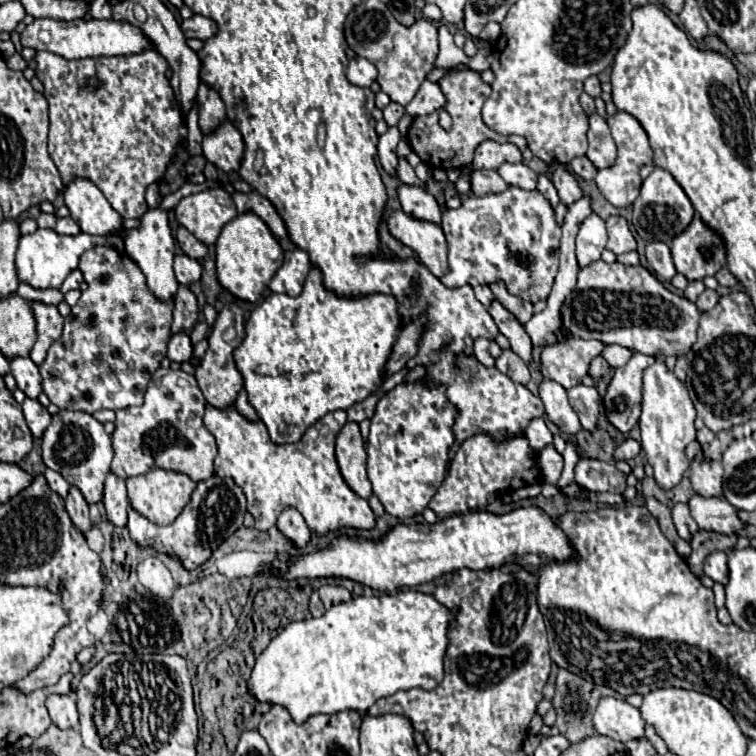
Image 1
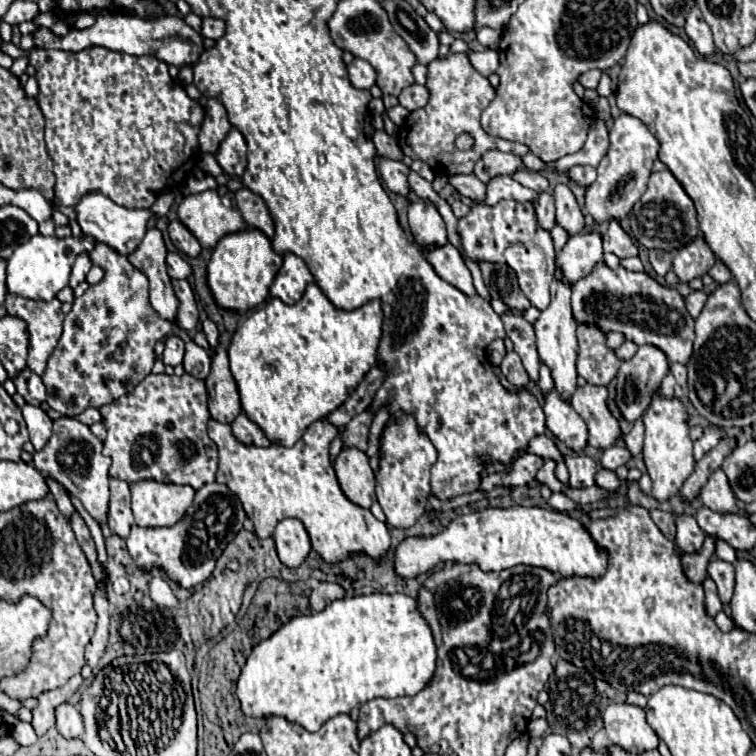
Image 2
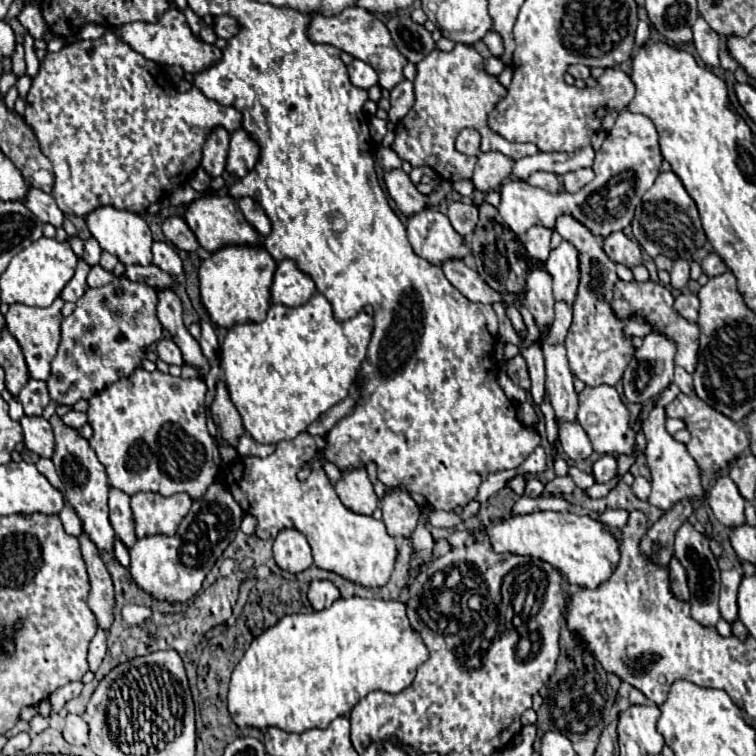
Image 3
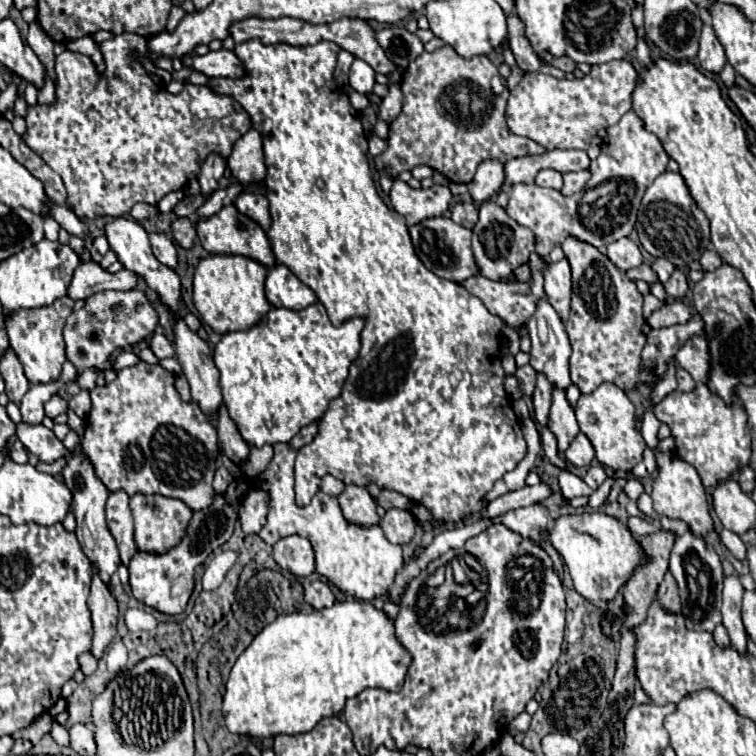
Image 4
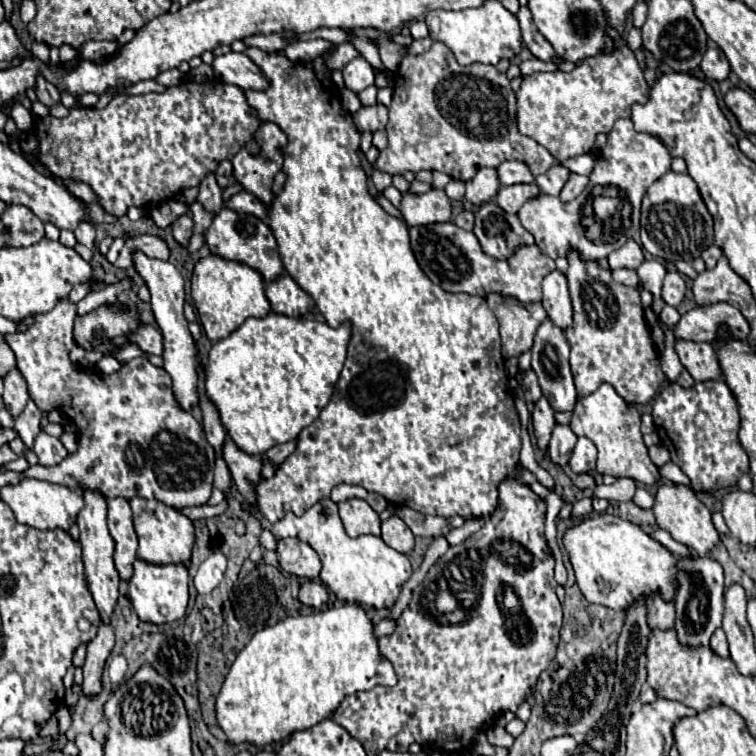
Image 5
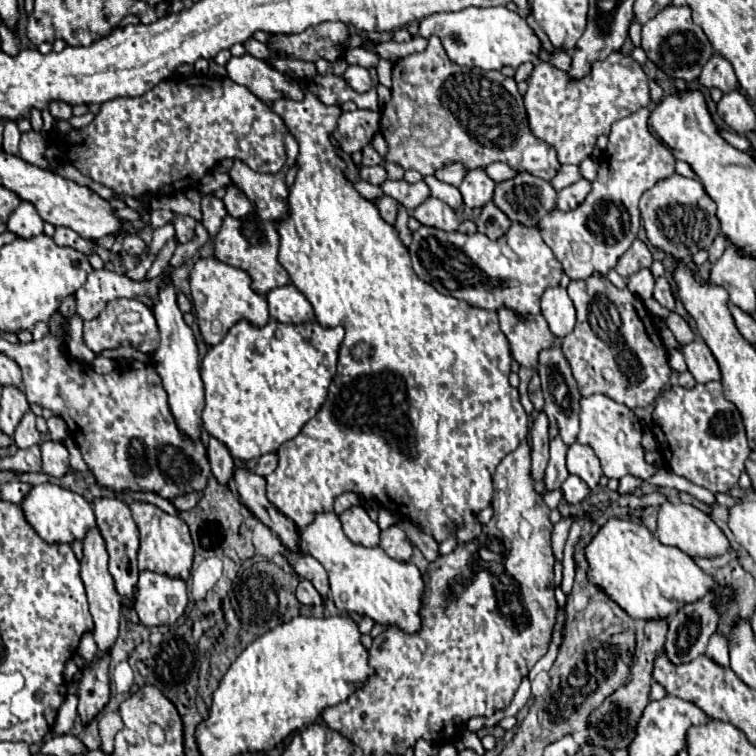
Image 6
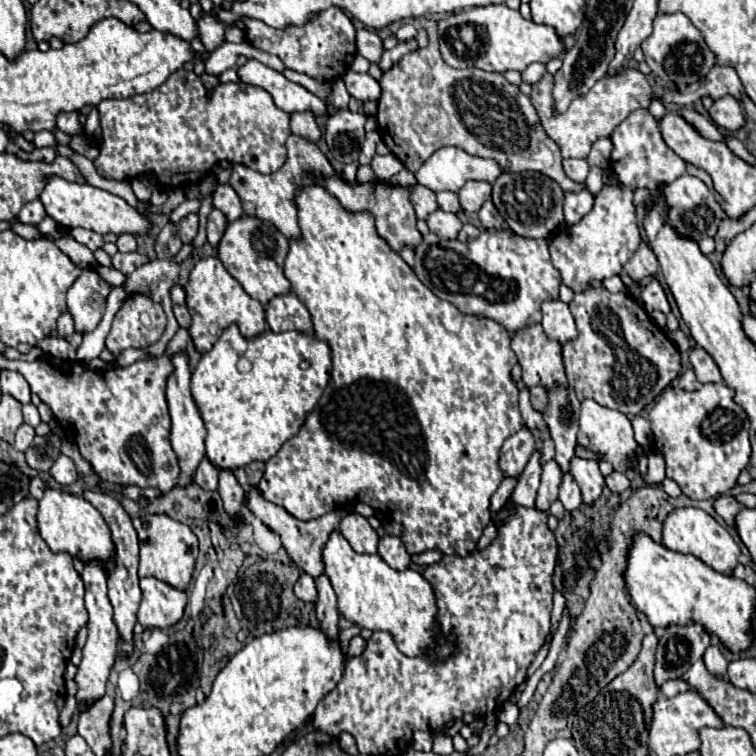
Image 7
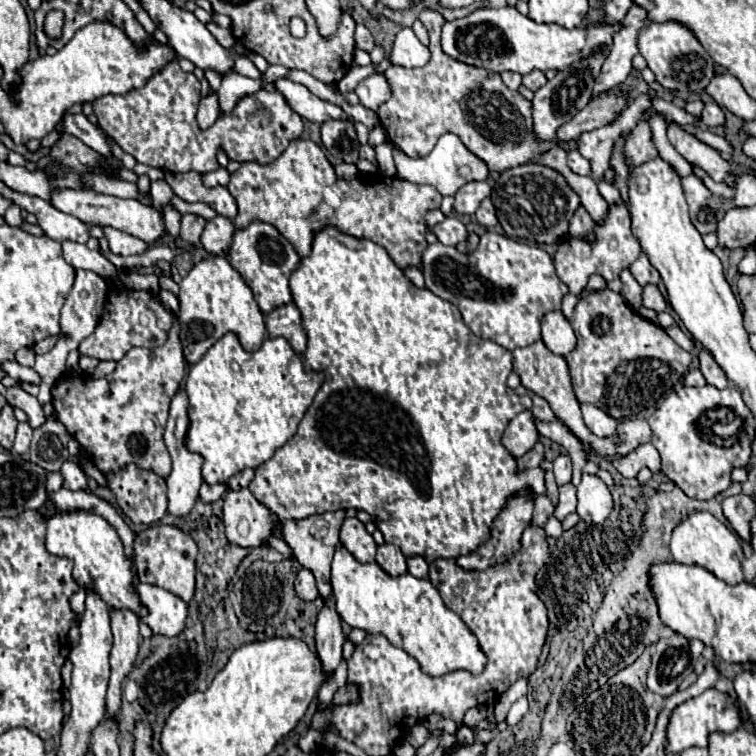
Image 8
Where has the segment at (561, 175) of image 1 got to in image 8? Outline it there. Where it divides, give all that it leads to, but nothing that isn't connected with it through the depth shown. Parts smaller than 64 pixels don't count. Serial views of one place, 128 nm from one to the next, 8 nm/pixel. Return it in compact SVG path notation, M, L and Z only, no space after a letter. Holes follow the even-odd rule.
M608 288L584 292L578 298L570 324L578 344L566 356L566 362L576 398L580 404L588 402L598 406L616 420L652 408L684 378L692 362L690 352L682 350L664 328L632 312L624 298Z

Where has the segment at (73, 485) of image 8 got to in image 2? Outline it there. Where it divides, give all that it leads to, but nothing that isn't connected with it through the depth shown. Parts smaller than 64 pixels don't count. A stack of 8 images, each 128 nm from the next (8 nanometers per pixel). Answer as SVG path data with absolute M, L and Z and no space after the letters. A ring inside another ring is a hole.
M26 404L22 408L22 416L24 416L24 422L28 426L28 432L30 432L30 442L34 444L36 450L42 450L52 434L52 420L50 416L38 408L38 406L30 406Z

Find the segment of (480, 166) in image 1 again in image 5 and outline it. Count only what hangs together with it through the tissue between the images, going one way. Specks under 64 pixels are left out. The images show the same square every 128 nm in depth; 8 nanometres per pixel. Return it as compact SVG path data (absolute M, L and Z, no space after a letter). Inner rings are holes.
M482 168L478 170L478 174L466 182L466 200L480 206L480 204L486 204L490 200L496 198L498 194L498 188L500 188L500 182L498 182L498 176L496 176L496 170L494 168Z

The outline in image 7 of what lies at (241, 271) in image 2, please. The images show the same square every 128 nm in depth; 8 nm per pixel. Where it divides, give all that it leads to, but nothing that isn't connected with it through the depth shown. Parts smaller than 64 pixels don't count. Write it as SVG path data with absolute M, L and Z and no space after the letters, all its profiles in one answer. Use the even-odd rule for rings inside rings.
M202 258L190 272L186 290L186 306L192 316L192 324L188 328L188 334L200 354L206 354L212 350L212 346L218 342L222 330L226 330L230 324L236 324L244 338L254 338L266 330L266 318L264 308L258 300L252 300L242 284L228 274L224 264L218 258Z

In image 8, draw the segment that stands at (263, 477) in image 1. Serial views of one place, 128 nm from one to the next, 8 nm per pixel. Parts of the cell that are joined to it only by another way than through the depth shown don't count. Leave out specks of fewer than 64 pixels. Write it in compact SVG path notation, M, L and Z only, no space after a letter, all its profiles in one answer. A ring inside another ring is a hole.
M338 544L332 560L332 586L334 586L332 594L336 600L336 610L348 626L360 628L366 634L384 634L394 646L406 650L412 658L416 658L424 674L438 678L454 670L468 670L470 674L480 674L484 670L486 656L480 650L476 636L470 632L470 628L462 622L462 618L456 612L446 608L438 590L428 580L414 578L412 574L402 574L398 578L392 578L376 562L360 564L342 544Z

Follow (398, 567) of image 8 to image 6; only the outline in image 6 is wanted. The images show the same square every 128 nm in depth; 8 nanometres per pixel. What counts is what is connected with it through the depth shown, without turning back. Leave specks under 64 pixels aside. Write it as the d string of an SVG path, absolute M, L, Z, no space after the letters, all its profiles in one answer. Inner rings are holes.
M390 526L380 534L380 548L398 562L408 562L412 556L412 544L398 526Z

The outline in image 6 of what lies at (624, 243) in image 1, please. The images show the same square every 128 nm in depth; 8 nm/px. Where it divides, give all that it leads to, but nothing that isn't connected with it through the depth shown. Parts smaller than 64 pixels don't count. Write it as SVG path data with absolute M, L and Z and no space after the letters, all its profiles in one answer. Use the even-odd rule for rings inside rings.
M634 240L634 244L630 246L630 250L618 260L616 264L616 272L622 276L632 276L642 268L650 268L652 266L652 254L648 250L648 246L642 240Z

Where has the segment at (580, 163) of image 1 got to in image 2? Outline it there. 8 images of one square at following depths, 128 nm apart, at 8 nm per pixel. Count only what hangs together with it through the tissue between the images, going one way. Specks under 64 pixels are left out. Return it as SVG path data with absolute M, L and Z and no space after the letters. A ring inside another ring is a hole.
M574 166L574 168L568 170L568 176L578 186L590 186L596 180L596 168L592 168L592 166Z

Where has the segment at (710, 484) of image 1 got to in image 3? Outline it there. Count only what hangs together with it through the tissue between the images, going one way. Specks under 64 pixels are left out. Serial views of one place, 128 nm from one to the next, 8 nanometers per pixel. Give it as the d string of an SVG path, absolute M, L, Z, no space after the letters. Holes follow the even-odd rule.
M720 476L714 482L714 486L708 492L708 504L710 504L716 520L726 528L742 526L746 522L746 518L744 518L746 500L740 496L740 492L730 476Z

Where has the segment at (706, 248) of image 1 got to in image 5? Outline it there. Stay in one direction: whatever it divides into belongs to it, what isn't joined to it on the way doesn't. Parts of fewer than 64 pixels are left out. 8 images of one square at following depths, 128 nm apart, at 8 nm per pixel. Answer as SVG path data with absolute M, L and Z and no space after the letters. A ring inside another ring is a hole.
M670 270L662 284L662 300L670 306L678 306L684 298L684 292L686 292L686 286L682 276L676 270Z

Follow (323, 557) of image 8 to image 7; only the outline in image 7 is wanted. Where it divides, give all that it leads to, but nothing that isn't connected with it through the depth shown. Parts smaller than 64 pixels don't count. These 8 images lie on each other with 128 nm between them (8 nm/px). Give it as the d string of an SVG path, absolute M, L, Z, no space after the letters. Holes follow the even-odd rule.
M252 488L252 490L248 492L248 504L246 504L246 506L254 512L254 516L258 516L268 528L272 528L272 530L282 538L282 546L286 548L288 556L294 560L294 564L296 564L298 568L302 568L306 574L310 574L310 576L314 576L314 578L318 578L318 574L324 574L322 546L326 544L326 538L338 528L338 522L342 520L342 512L340 512L340 510L332 510L332 512L320 516L320 518L302 522L302 520L290 516L284 508L272 504L272 502L268 502L268 500L264 500L264 498L260 496L258 488Z

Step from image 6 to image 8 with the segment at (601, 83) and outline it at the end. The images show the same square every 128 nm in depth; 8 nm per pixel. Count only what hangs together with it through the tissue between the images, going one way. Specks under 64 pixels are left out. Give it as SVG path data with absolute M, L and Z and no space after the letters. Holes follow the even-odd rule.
M608 92L600 94L584 110L580 110L568 124L564 124L558 130L558 140L570 140L586 130L594 130L594 128L610 124L614 120L614 116L622 110L622 106L624 106L622 94L618 94L618 96L608 94Z

